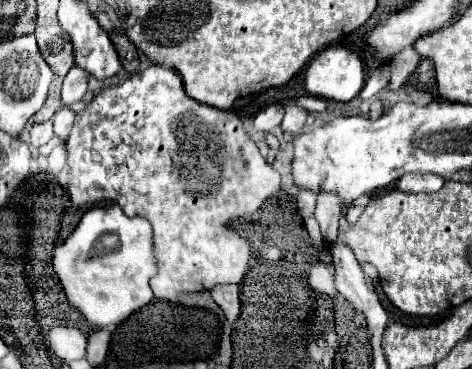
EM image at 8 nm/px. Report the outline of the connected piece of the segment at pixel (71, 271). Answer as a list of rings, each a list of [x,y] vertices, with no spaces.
[[[116,204],[92,208],[82,216],[72,236],[54,248],[52,264],[68,300],[92,326],[120,324],[154,298],[150,278],[156,276],[158,266],[152,246],[152,224],[142,216],[126,216]]]

